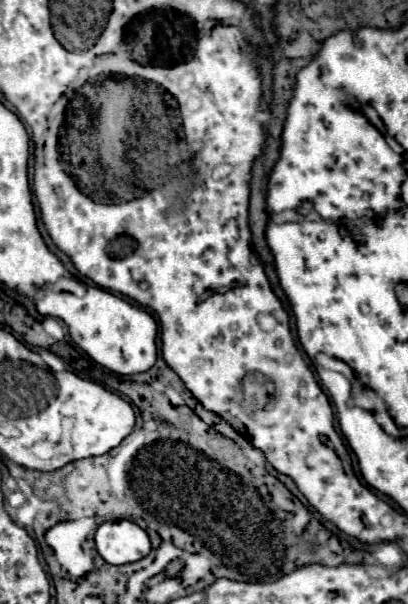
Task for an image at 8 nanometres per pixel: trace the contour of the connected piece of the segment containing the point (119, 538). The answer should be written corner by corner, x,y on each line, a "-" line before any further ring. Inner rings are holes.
129,520
103,522
95,532
95,548
109,564
137,562
149,554
151,542
143,528

